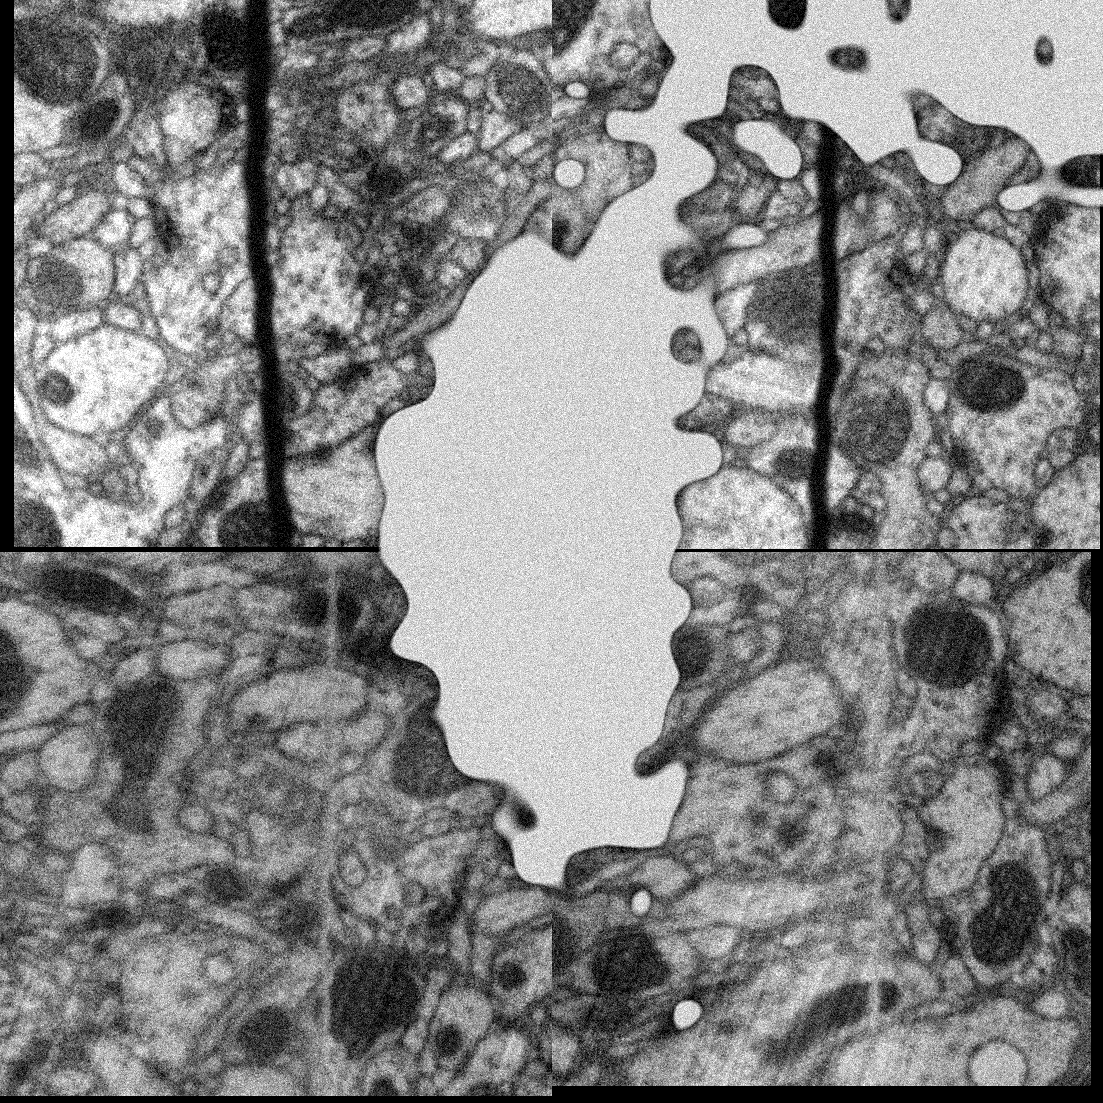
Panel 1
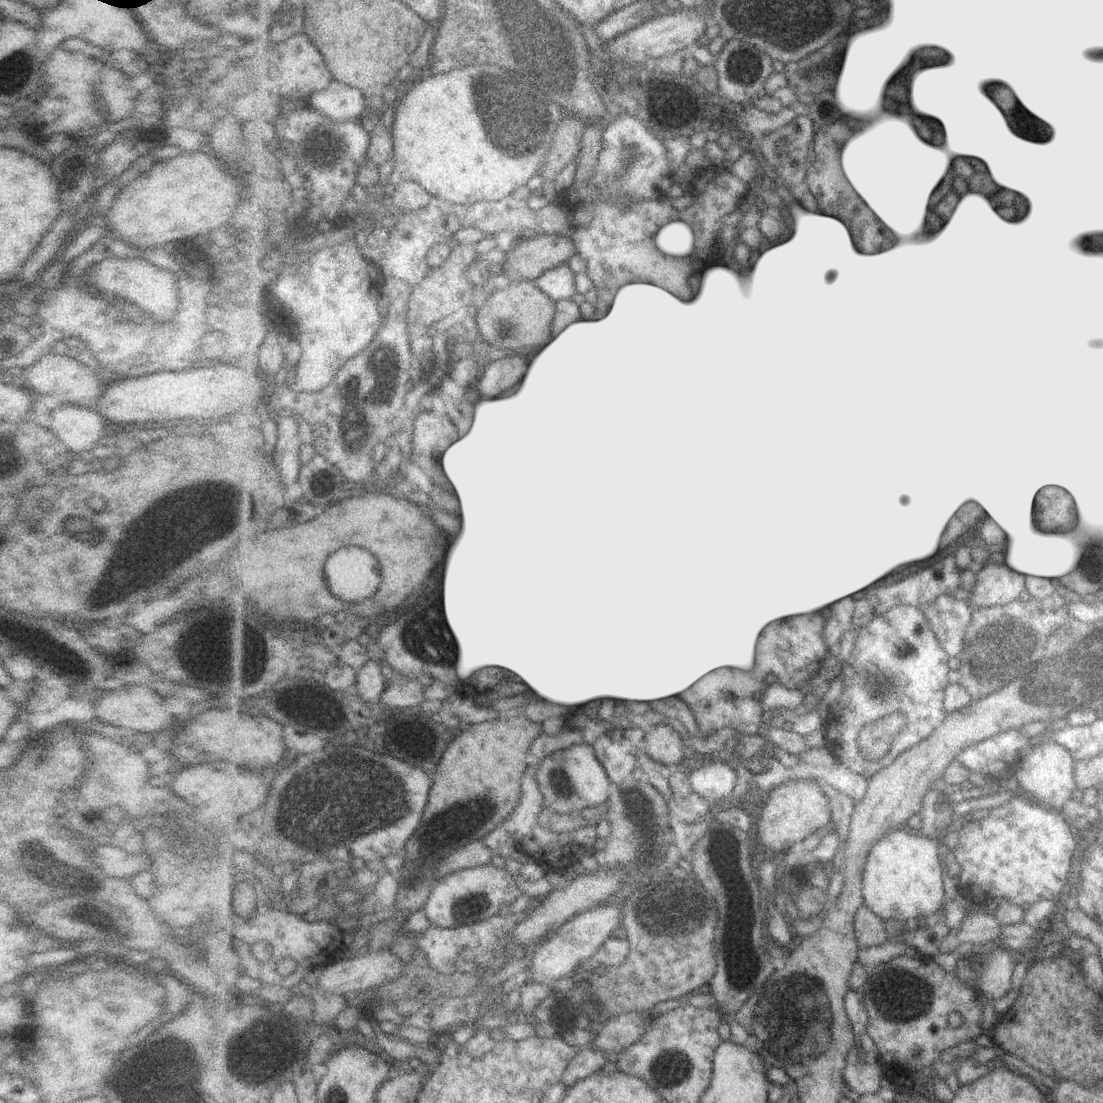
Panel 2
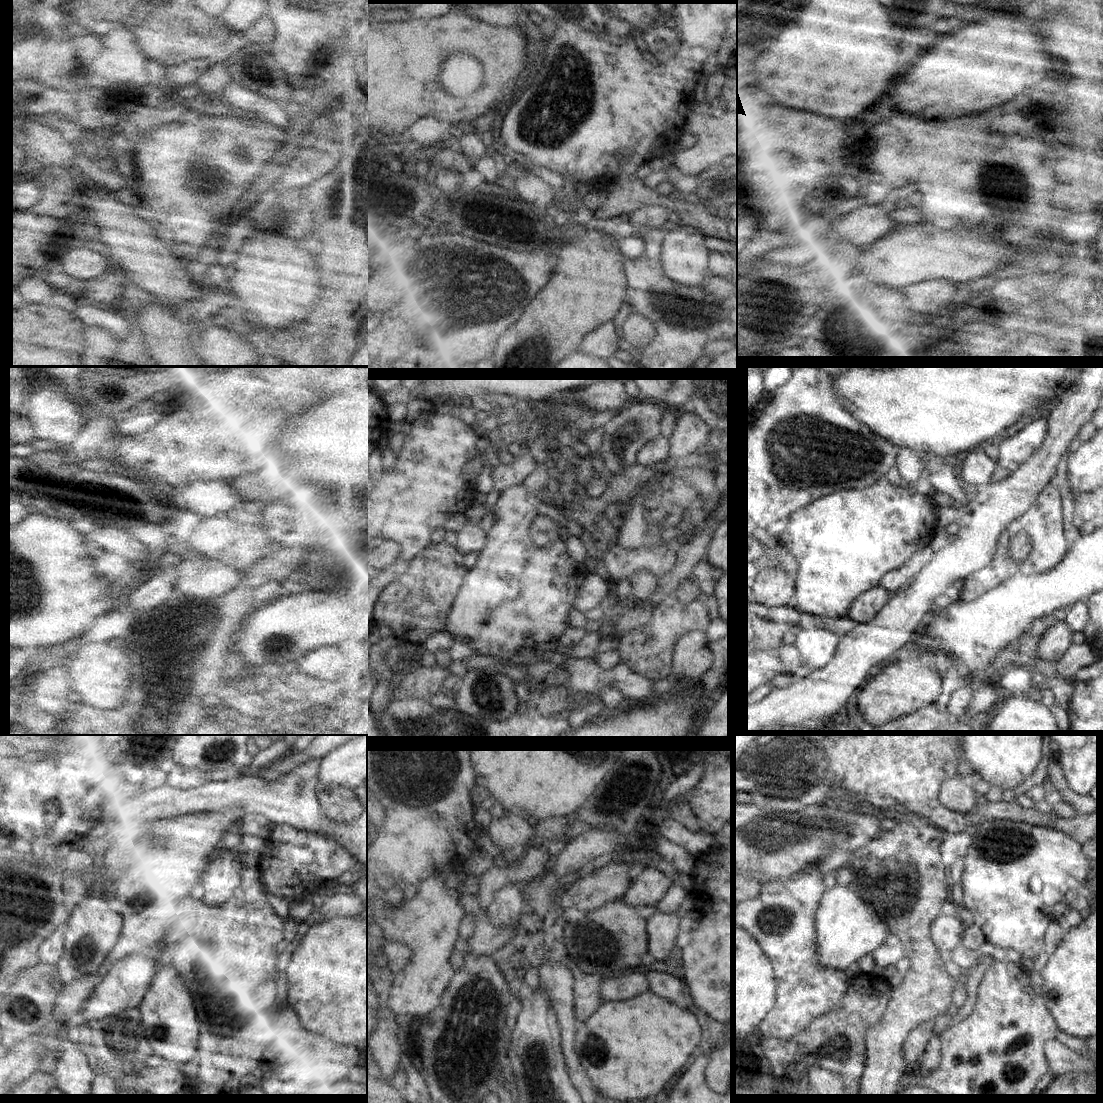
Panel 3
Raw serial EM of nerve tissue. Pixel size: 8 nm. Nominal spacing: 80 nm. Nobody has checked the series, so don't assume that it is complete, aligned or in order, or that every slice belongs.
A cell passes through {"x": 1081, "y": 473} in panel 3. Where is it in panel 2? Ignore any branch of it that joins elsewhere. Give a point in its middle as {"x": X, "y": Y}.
{"x": 997, "y": 585}

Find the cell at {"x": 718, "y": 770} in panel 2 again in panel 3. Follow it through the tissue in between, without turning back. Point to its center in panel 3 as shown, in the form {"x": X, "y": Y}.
{"x": 818, "y": 648}

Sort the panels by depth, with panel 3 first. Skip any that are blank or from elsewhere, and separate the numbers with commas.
3, 1, 2

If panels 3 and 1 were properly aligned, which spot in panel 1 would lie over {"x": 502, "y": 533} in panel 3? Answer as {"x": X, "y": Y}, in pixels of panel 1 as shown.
{"x": 295, "y": 235}

